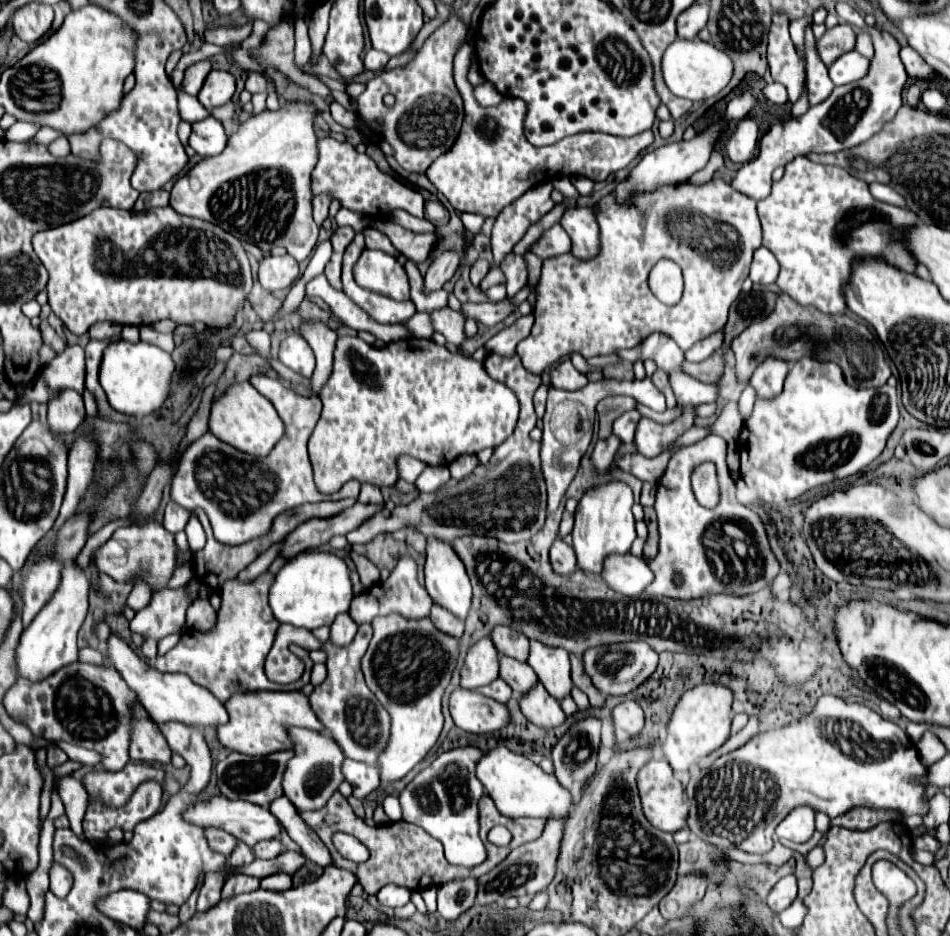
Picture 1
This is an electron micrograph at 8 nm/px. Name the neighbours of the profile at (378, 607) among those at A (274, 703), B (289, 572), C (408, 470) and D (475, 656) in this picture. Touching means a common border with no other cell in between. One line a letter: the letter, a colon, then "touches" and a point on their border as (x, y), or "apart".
A: apart
B: touches (350, 603)
C: apart
D: apart

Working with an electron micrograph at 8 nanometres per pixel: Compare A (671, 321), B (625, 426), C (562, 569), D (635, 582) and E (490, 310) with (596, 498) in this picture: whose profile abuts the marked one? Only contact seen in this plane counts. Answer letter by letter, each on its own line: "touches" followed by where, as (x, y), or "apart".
A: apart
B: apart
C: touches (575, 557)
D: touches (609, 555)
E: apart

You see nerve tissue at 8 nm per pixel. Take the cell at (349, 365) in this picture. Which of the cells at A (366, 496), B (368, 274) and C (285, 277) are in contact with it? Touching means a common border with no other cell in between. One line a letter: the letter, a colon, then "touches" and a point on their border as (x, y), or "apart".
A: touches (371, 484)
B: apart
C: apart

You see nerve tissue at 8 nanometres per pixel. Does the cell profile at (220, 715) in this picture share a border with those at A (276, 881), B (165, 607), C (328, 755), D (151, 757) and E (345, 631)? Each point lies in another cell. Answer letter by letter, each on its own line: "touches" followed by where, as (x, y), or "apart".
A: apart
B: touches (143, 656)
C: apart
D: touches (147, 712)
E: apart

